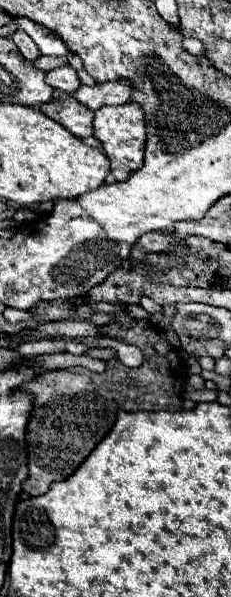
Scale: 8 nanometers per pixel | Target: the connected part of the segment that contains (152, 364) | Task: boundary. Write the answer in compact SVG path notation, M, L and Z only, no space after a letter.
M126 311L118 313L118 319L100 327L100 333L112 339L120 339L124 343L136 345L144 353L144 363L136 369L124 367L116 357L106 361L104 373L94 373L88 369L56 369L44 371L32 381L24 383L22 389L32 397L32 411L26 427L26 445L28 445L28 479L22 483L22 489L36 497L46 493L48 485L54 481L62 481L72 475L78 465L90 455L90 451L106 437L116 421L116 413L122 407L124 411L180 411L182 409L182 391L186 385L186 363L178 349L160 355L154 345L160 341L160 333L148 321L136 321Z

